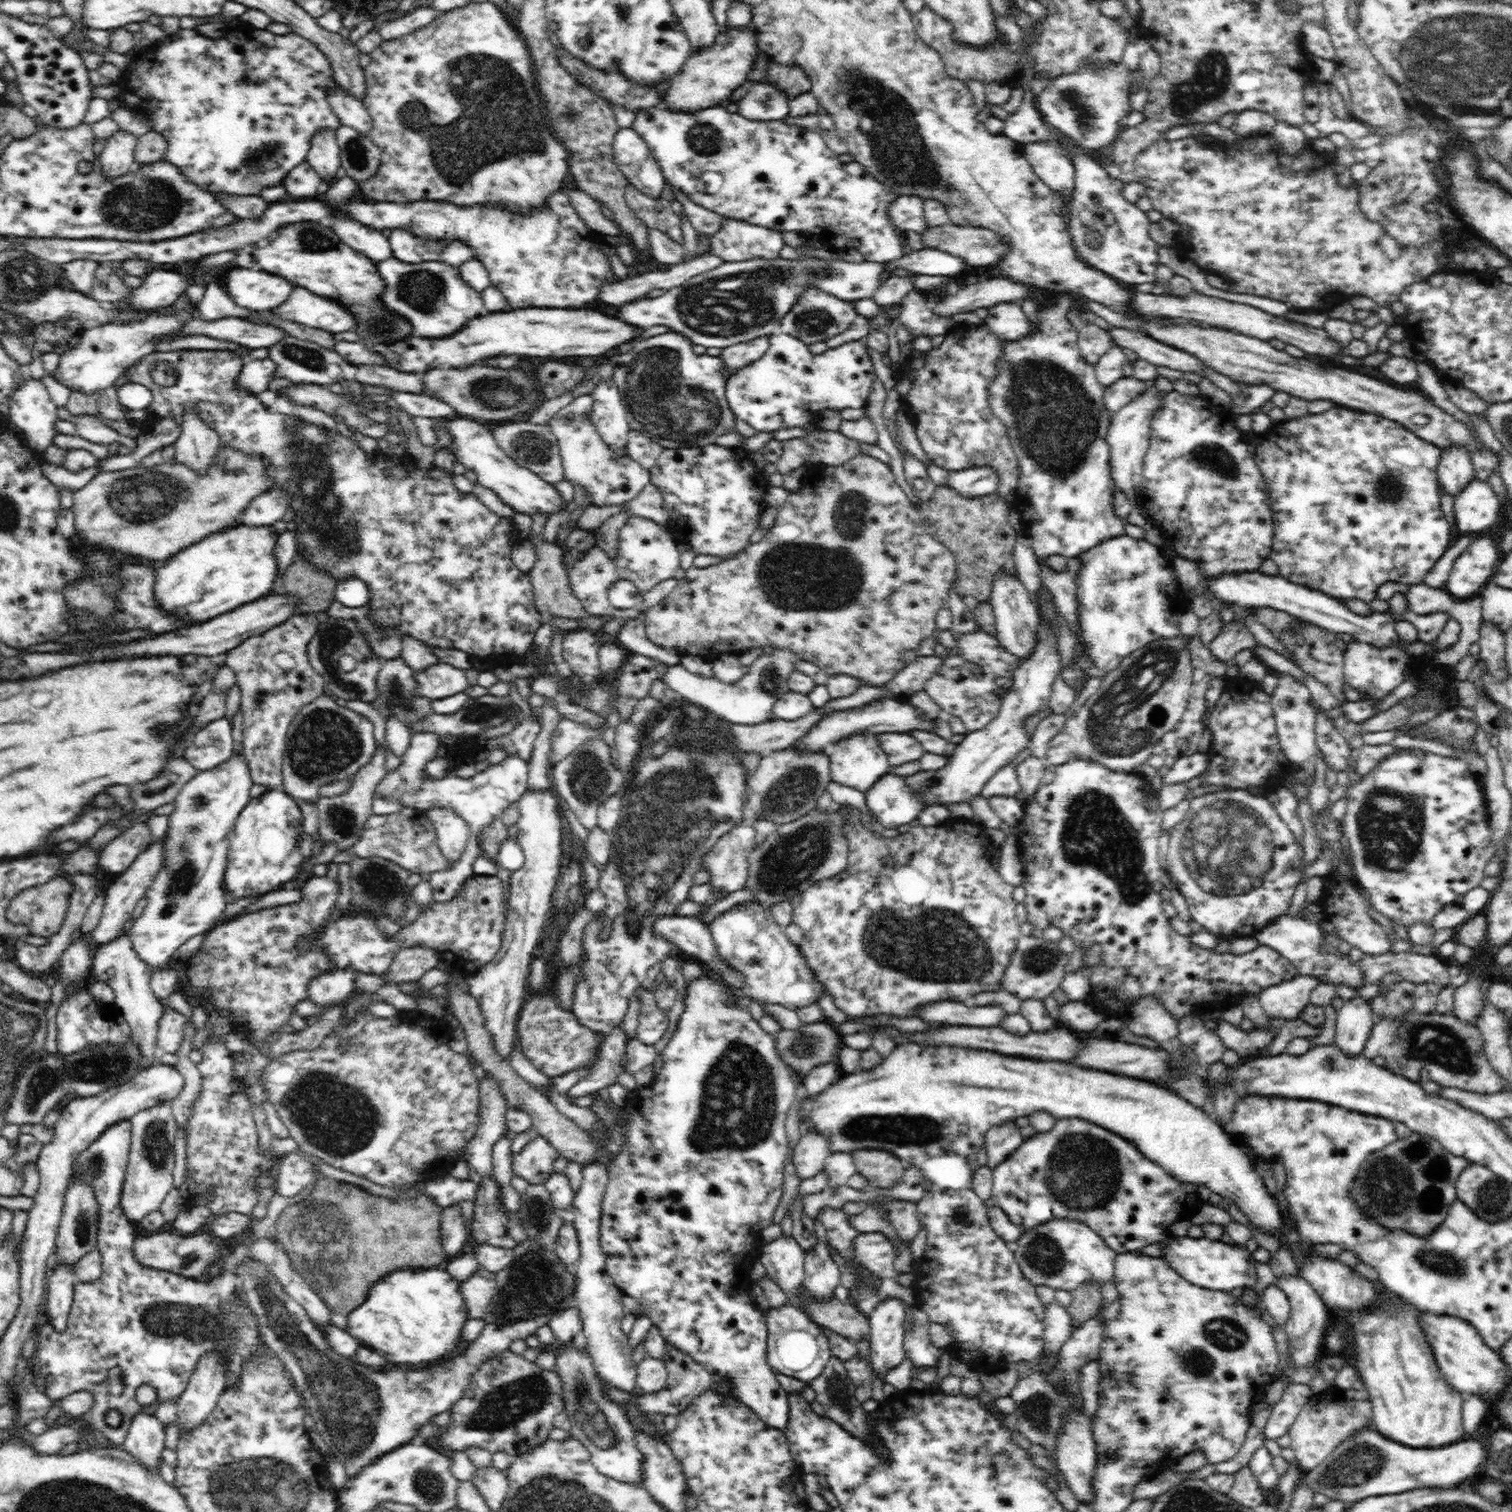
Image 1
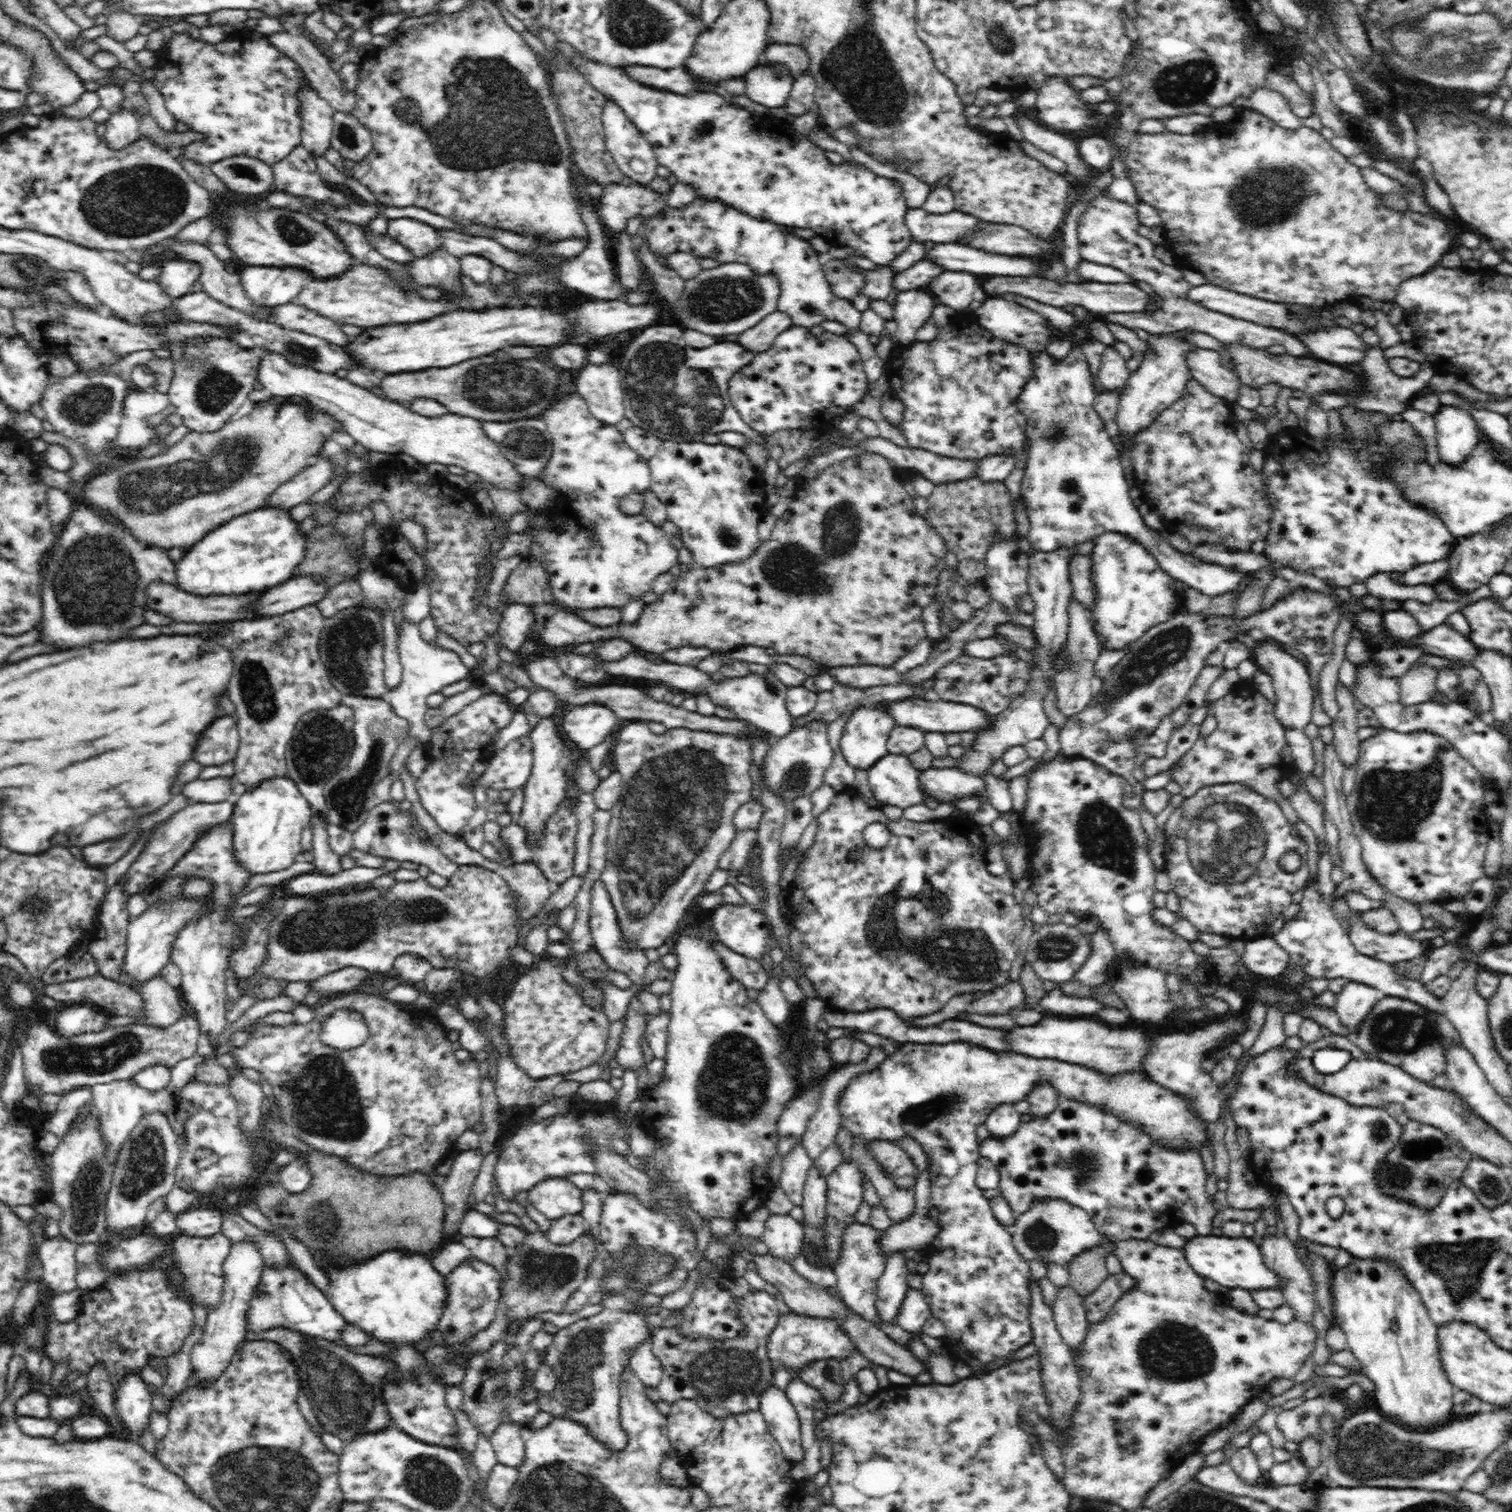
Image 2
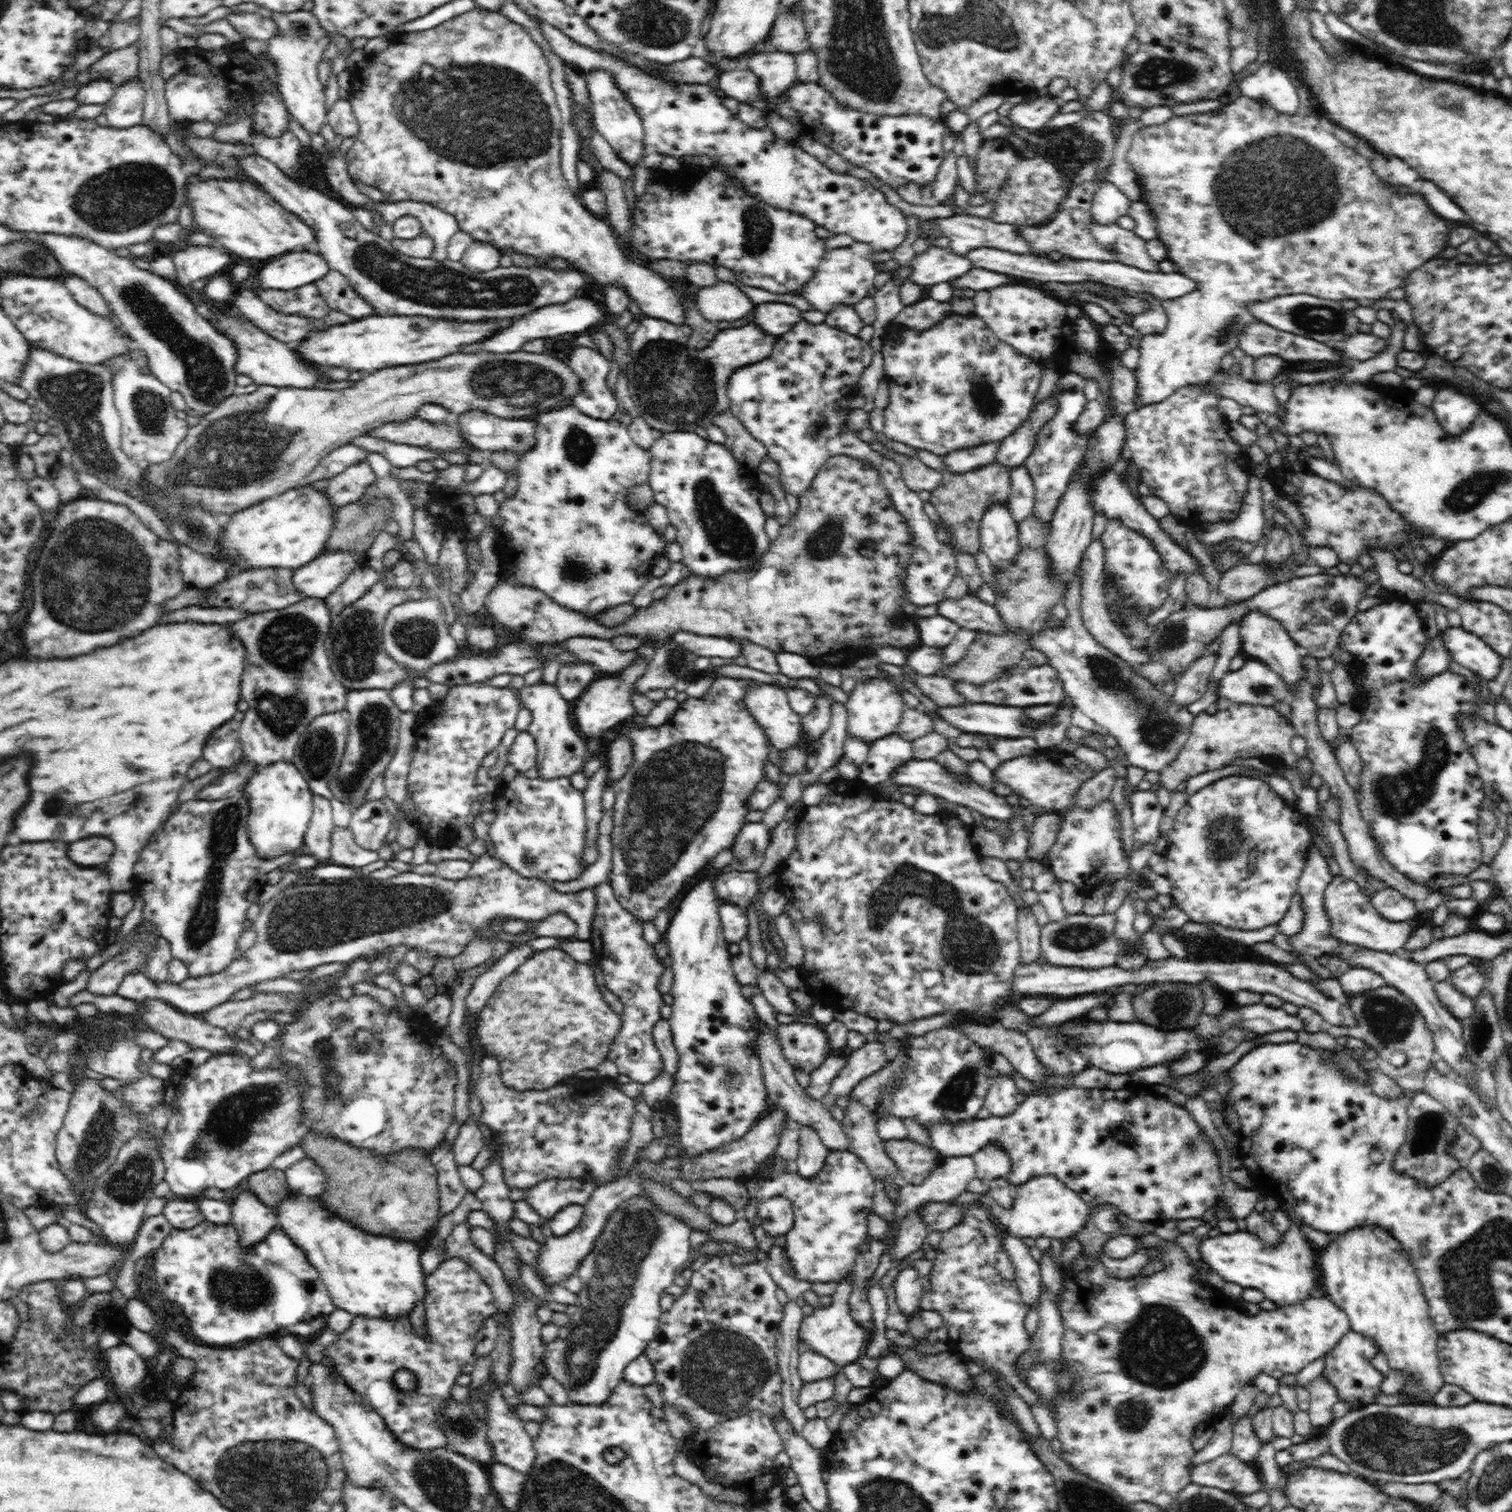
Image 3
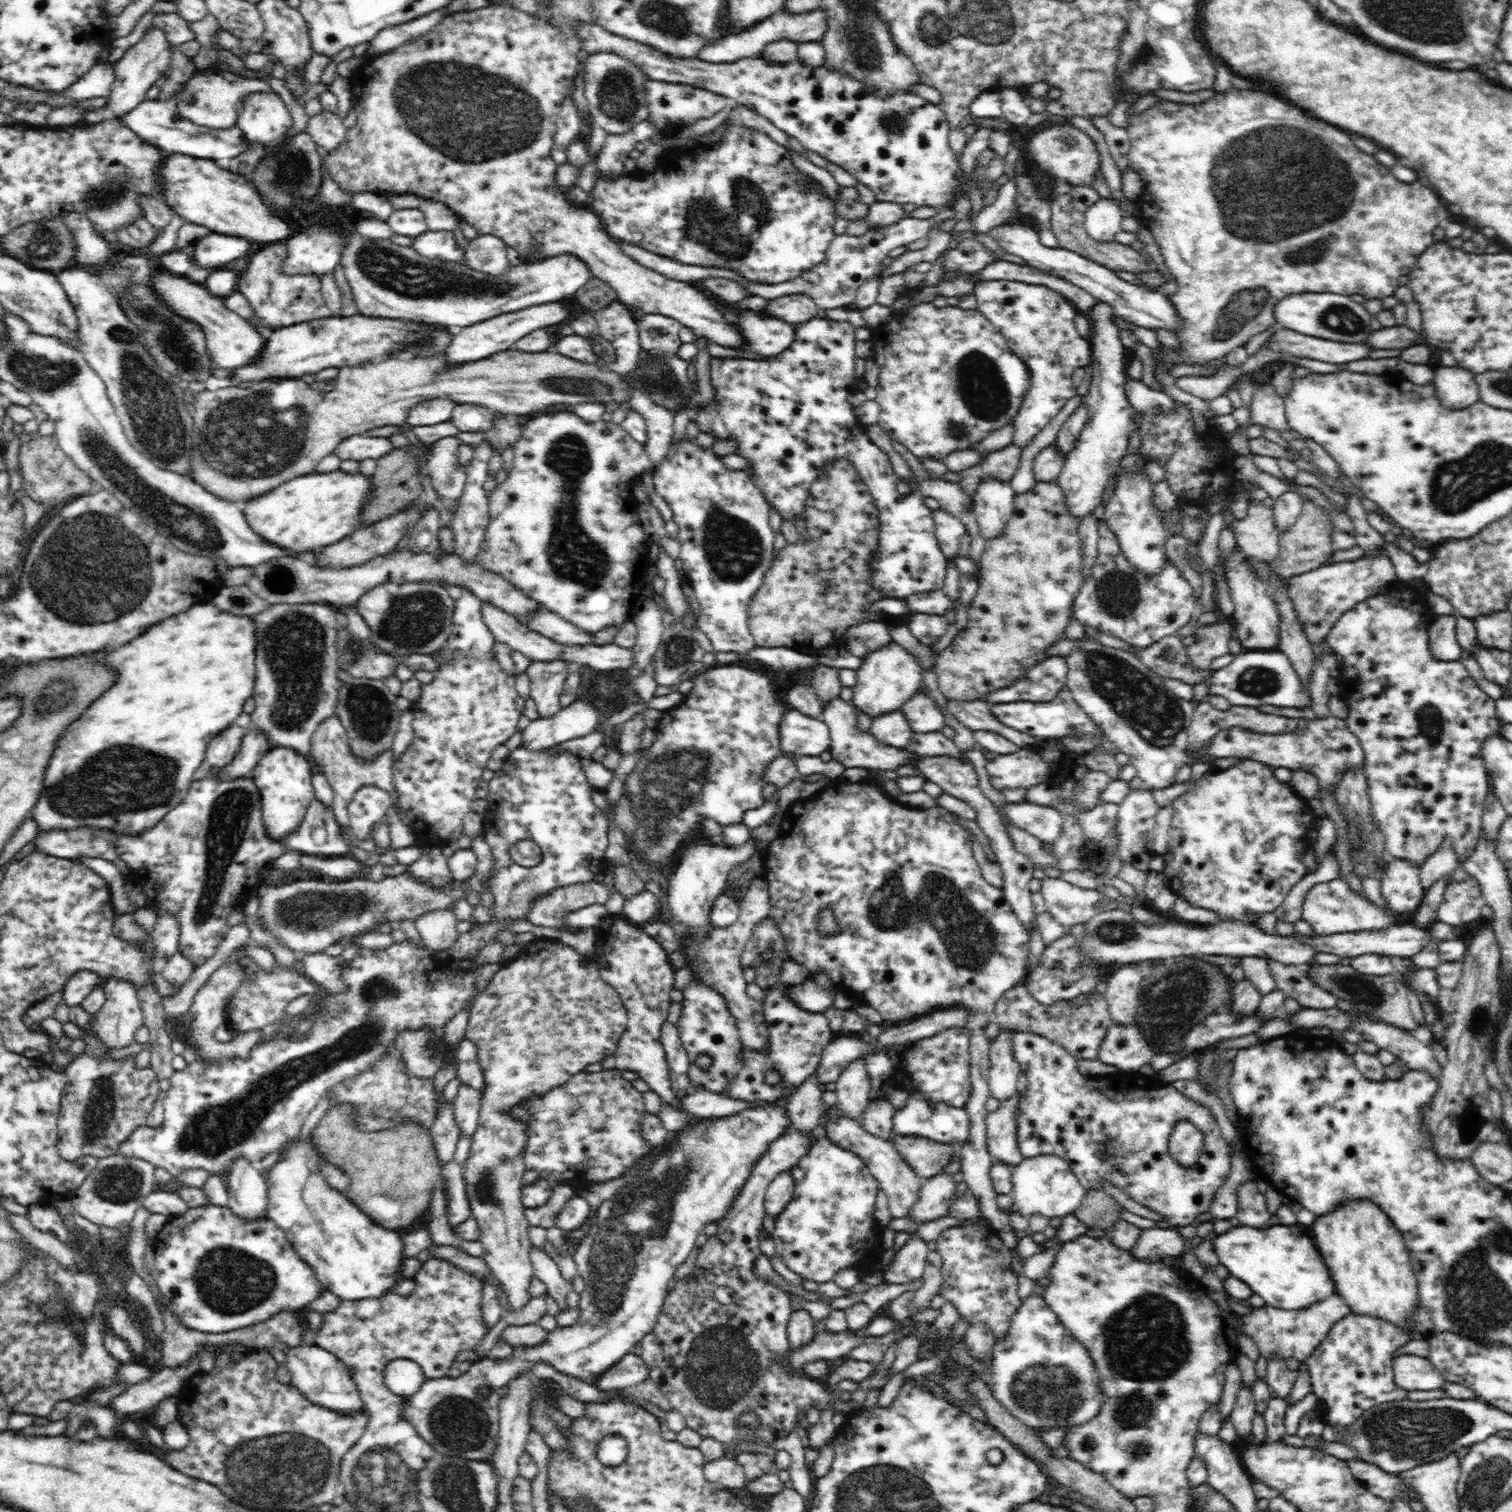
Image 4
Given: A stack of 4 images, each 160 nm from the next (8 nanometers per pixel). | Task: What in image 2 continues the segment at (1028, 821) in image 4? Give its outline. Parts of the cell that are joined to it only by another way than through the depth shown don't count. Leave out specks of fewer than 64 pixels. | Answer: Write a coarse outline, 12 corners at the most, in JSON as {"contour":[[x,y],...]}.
{"contour":[[926,768],[921,790],[934,800],[986,796],[985,780],[954,768]]}

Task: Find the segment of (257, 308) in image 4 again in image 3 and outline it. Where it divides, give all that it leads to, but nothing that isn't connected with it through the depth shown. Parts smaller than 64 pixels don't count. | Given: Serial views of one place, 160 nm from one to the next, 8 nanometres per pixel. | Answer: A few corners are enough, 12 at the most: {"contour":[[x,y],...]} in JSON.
{"contour":[[314,283],[252,292],[283,314],[324,319],[331,310]]}

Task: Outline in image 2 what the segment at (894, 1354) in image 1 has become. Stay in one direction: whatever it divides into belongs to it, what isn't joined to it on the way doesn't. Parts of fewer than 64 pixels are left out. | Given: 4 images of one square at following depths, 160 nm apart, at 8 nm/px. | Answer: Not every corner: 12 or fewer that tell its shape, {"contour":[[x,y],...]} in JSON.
{"contour":[[896,1252],[885,1259],[876,1308],[881,1322],[896,1324],[912,1272]]}

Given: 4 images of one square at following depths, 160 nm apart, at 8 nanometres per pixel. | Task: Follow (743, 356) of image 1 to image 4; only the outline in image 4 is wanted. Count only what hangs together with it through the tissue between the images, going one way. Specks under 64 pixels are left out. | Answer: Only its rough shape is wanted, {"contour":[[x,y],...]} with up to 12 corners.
{"contour":[[807,294],[768,301],[766,315],[792,325],[818,315]]}

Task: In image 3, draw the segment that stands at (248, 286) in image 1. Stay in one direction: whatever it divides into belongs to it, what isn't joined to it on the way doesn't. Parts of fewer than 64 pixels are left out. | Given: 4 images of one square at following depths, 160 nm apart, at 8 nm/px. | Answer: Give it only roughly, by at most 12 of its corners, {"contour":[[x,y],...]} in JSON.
{"contour":[[312,250],[290,252],[255,269],[261,288],[290,290],[330,269]]}

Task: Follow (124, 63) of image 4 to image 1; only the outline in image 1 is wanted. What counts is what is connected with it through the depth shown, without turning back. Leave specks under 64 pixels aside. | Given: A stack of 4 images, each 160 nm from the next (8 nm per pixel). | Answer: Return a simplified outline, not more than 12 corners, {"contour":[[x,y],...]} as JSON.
{"contour":[[120,129],[99,156],[106,181],[134,167],[139,137]]}

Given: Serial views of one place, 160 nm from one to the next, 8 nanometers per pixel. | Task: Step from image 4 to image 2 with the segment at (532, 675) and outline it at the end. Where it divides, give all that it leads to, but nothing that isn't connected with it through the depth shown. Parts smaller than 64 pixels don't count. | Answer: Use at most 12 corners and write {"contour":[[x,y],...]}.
{"contour":[[553,716],[530,730],[533,767],[517,824],[529,840],[565,800],[575,747]]}

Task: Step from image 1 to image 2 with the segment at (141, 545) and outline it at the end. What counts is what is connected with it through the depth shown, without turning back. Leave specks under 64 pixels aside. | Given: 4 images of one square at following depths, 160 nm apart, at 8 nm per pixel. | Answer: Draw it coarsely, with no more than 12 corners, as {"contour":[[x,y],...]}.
{"contour":[[298,396],[125,460],[83,504],[183,548],[266,499],[343,424]]}

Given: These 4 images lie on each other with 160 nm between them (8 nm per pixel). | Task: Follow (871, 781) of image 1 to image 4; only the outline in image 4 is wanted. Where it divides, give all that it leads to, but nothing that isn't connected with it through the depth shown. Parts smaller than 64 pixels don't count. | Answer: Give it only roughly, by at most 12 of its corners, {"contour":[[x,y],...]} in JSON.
{"contour":[[894,640],[866,653],[851,703],[872,719],[922,686],[920,663]]}

